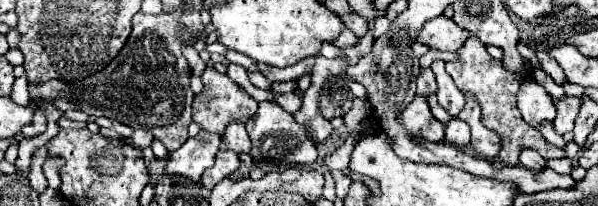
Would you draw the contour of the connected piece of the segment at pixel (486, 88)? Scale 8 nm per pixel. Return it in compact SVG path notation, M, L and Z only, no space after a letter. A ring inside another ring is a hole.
M471 35L465 45L457 51L457 59L447 63L447 73L453 77L455 85L465 91L471 93L477 103L481 105L481 117L483 117L483 125L487 125L489 129L495 129L495 133L499 133L499 137L503 139L503 149L499 153L499 159L505 165L517 165L517 157L519 157L519 149L523 147L533 147L545 159L562 158L565 156L563 149L557 154L557 148L543 138L541 133L531 127L529 123L523 121L519 109L517 109L517 91L523 85L523 75L521 73L513 73L507 71L503 67L501 59L493 59L487 53L487 47L475 39L475 35ZM552 150L552 151L551 151Z

